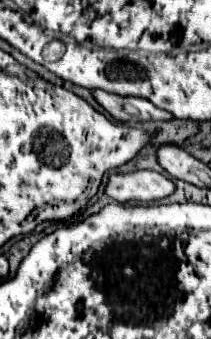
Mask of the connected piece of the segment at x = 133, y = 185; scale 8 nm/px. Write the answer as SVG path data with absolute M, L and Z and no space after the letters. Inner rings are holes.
M132 171L132 173L112 173L106 195L118 203L128 201L160 201L176 191L172 179L156 171Z

